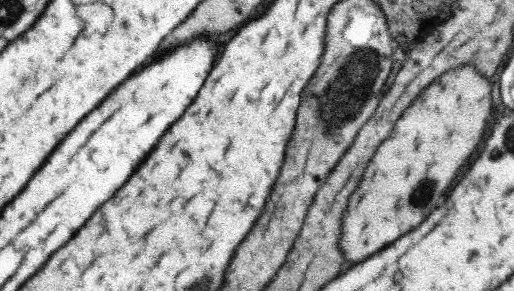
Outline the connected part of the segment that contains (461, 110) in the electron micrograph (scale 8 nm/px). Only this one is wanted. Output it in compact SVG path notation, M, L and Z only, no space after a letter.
M472 63L449 69L425 87L397 118L389 135L373 152L359 183L348 197L338 239L338 248L345 261L359 263L367 259L371 253L383 249L385 243L391 243L403 233L411 231L409 227L417 227L431 209L443 203L441 197L445 197L445 191L463 169L461 163L467 163L485 135L491 113L491 87L488 78L481 75Z

